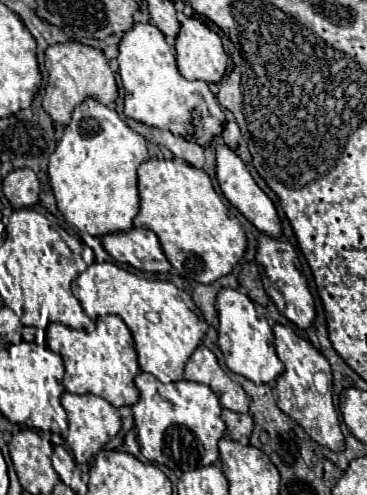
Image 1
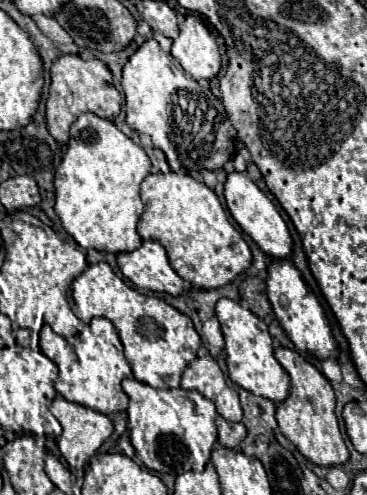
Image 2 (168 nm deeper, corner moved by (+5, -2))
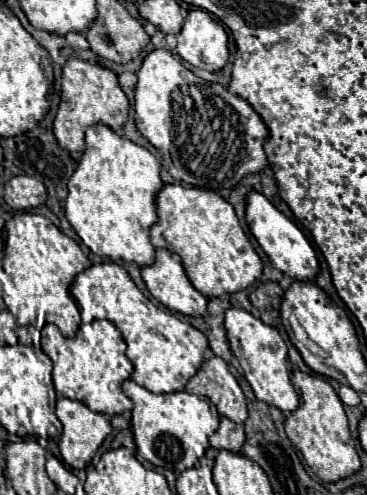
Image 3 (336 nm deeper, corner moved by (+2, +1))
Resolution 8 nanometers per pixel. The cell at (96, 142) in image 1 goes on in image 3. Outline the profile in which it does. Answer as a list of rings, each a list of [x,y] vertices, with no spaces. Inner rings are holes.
[[[95,124],[85,132],[87,148],[79,160],[77,170],[69,178],[69,196],[65,202],[65,216],[69,224],[75,228],[83,244],[97,256],[105,256],[111,260],[135,262],[139,266],[149,266],[155,260],[155,248],[149,240],[149,230],[157,222],[155,198],[163,188],[161,182],[161,164],[159,160],[145,148],[133,144],[125,136],[117,136],[105,124]]]

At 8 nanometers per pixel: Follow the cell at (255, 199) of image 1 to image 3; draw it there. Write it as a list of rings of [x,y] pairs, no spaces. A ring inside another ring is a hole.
[[[251,192],[247,198],[247,224],[251,228],[251,234],[255,236],[255,240],[259,242],[259,246],[263,248],[263,252],[269,256],[271,264],[281,270],[283,274],[287,274],[293,280],[299,282],[313,282],[313,278],[319,272],[319,260],[317,254],[313,250],[313,246],[309,244],[309,240],[305,238],[305,234],[285,216],[281,214],[261,192]]]

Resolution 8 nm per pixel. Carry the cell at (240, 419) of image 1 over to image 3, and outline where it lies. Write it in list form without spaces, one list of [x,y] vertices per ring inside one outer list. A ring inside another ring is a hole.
[[[221,418],[219,428],[215,430],[215,434],[209,438],[209,444],[215,450],[229,450],[229,452],[239,452],[241,446],[245,442],[245,432],[243,432],[243,424],[231,422],[229,418]]]

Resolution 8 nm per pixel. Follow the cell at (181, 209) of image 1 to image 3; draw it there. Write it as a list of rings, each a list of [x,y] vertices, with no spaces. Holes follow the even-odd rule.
[[[167,184],[157,194],[157,214],[159,220],[151,228],[153,246],[179,254],[191,284],[203,296],[217,298],[235,294],[261,278],[263,262],[241,228],[233,206],[219,194],[181,184]]]

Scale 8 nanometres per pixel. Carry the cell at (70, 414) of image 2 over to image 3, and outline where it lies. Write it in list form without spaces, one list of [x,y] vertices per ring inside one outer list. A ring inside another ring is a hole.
[[[59,398],[57,400],[55,414],[63,424],[63,432],[61,432],[61,438],[59,438],[59,450],[61,450],[63,462],[73,470],[81,470],[81,468],[89,466],[93,456],[95,456],[95,452],[97,452],[97,448],[105,440],[105,436],[111,434],[109,420],[103,414],[89,410],[83,402],[69,400],[69,398]]]

